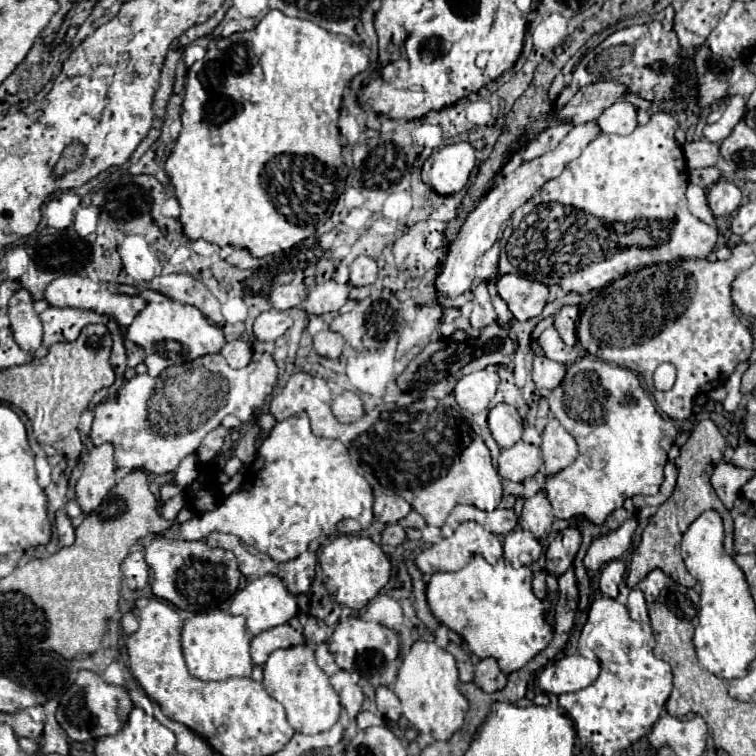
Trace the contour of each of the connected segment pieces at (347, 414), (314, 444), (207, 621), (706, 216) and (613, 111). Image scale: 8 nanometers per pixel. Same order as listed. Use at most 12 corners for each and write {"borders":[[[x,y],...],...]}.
{"borders":[[[343,392],[333,400],[333,416],[355,422],[363,416],[361,398]],[[307,414],[277,422],[249,486],[181,524],[275,562],[373,520],[369,482]],[[195,614],[183,624],[199,680],[251,676],[243,616]],[[689,184],[687,200],[693,216],[715,224],[705,190]],[[619,100],[595,120],[605,134],[631,134],[633,104]]]}

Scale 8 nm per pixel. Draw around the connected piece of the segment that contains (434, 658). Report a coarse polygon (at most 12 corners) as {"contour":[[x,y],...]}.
{"contour":[[417,640],[393,690],[421,734],[449,740],[469,708],[453,654]]}

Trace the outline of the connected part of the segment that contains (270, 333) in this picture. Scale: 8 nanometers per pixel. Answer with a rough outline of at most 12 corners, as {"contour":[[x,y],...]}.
{"contour":[[271,308],[257,316],[253,334],[261,342],[283,336],[289,312]]}

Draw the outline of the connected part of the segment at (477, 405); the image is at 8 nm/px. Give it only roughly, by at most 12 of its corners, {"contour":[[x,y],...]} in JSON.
{"contour":[[493,368],[463,376],[453,396],[477,414],[489,406],[499,386]]}

